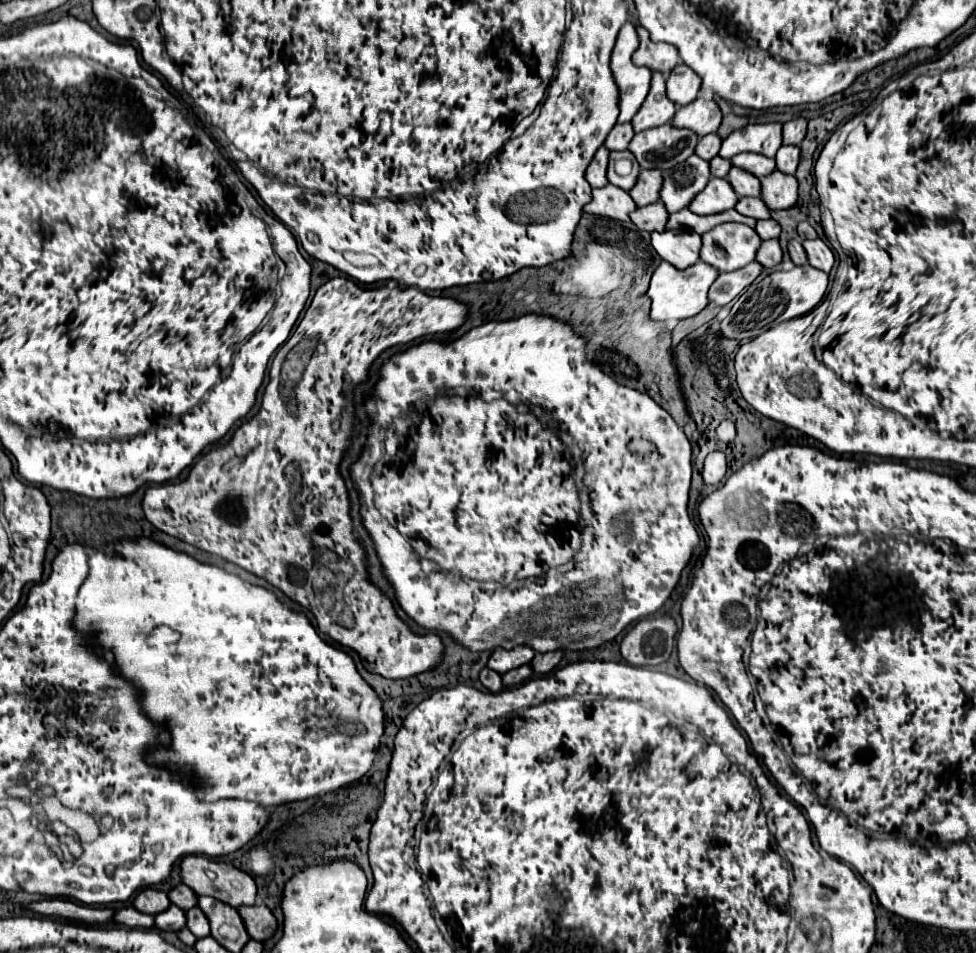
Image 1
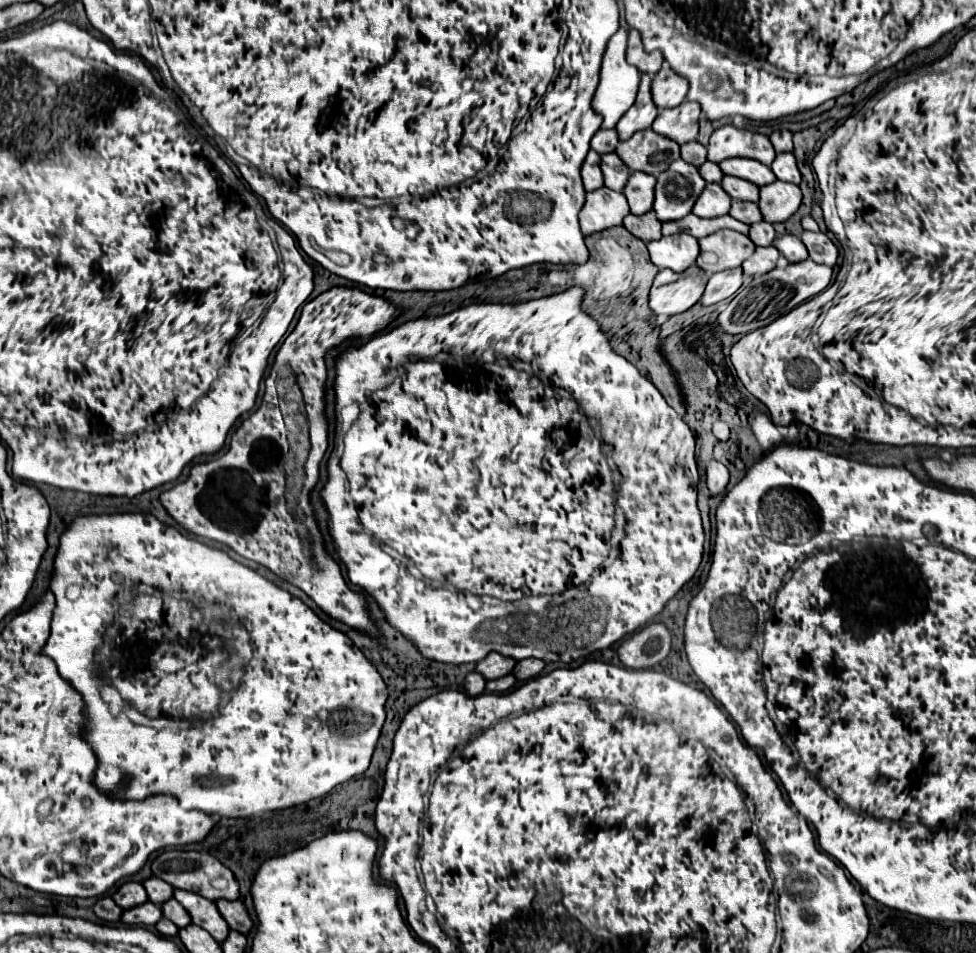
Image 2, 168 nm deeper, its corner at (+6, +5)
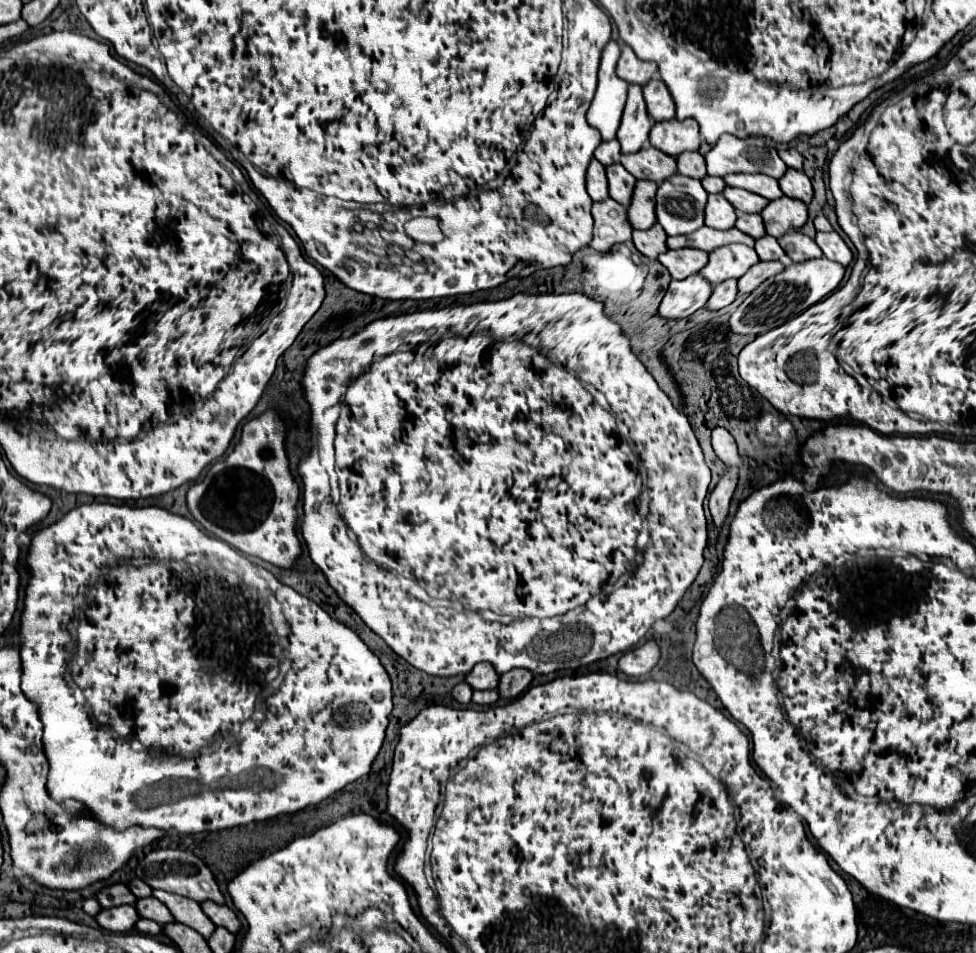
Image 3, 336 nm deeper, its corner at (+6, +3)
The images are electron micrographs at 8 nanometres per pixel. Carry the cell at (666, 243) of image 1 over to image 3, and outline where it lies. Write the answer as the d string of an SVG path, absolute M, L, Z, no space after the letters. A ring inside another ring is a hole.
M694 248L668 250L658 256L658 260L668 268L674 280L684 280L692 274L698 274L708 264L708 254Z

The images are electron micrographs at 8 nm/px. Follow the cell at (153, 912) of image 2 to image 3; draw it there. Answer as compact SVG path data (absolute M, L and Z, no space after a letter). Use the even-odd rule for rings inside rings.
M116 906L106 908L100 914L96 914L96 922L110 932L130 932L140 916L136 914L134 906Z

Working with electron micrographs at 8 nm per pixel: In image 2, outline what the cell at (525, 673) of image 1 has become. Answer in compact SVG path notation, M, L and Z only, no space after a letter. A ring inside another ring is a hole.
M506 674L504 678L490 680L490 682L486 684L486 688L488 688L490 692L506 692L506 690L510 690L514 684L516 684L516 676L514 676L514 674Z

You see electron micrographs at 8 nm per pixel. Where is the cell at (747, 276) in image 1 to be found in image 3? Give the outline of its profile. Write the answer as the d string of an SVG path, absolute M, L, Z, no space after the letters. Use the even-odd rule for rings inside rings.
M726 280L722 284L718 284L706 304L708 310L720 310L724 306L730 306L738 296L738 288L736 288L736 280Z

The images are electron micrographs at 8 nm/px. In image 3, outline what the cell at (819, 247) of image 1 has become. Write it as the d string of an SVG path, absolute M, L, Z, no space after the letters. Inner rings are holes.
M818 232L816 244L822 248L824 256L830 260L840 262L844 266L848 266L852 262L852 252L838 232Z

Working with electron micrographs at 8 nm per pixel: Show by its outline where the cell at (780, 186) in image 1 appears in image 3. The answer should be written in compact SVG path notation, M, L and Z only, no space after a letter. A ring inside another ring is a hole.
M782 196L778 200L772 200L762 210L762 218L766 224L766 232L774 238L780 238L788 230L802 228L808 220L808 212L800 200L792 200L788 196Z

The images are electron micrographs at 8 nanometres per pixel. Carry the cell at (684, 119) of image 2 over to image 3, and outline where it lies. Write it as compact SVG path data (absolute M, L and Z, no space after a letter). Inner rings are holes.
M666 120L666 122L656 122L652 132L650 132L650 144L658 148L660 152L666 152L668 156L678 156L688 150L698 150L700 148L700 130L696 120Z

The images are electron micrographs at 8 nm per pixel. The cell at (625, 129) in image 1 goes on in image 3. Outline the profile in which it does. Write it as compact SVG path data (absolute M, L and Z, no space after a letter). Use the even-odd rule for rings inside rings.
M610 140L610 142L602 142L598 148L596 148L596 152L594 152L594 156L596 156L596 160L600 160L604 166L610 166L610 164L616 164L618 160L620 160L620 144L618 144L618 140Z

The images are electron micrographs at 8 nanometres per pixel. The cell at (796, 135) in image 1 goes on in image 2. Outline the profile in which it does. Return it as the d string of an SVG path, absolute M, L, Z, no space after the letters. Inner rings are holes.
M774 130L770 134L770 140L776 152L792 152L792 132L790 130Z

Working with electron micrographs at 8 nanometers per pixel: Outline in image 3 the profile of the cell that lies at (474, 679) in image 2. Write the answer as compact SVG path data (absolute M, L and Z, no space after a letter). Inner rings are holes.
M462 682L462 684L456 684L454 688L452 688L452 698L458 702L458 704L470 704L470 696L472 696L472 688L466 684L466 682Z

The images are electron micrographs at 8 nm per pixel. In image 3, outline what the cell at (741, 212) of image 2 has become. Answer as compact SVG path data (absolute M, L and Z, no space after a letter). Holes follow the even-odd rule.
M738 214L738 222L736 228L748 236L752 236L754 240L758 240L760 236L766 236L764 230L764 220L760 214Z

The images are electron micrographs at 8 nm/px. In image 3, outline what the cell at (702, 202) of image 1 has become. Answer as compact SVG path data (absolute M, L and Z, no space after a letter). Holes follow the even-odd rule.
M710 194L706 204L706 226L716 230L728 230L736 224L736 210L728 200L724 200L722 194Z

